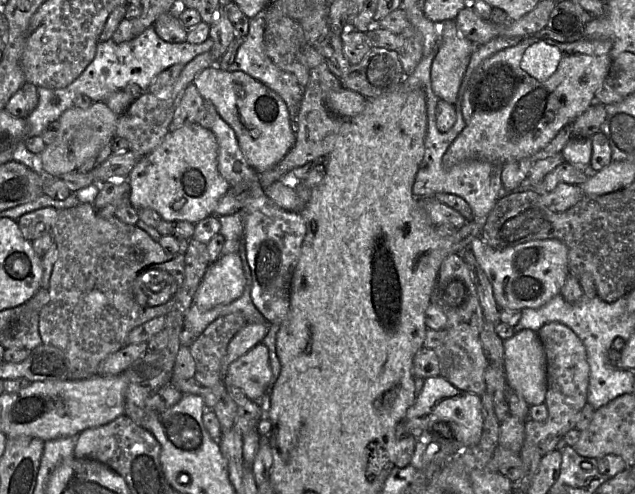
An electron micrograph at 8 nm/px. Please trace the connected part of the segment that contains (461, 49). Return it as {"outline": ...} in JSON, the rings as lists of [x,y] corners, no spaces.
{"outline":[[[454,20],[442,23],[443,33],[437,37],[436,54],[431,65],[431,86],[434,94],[442,101],[455,105],[475,45],[458,31]]]}

